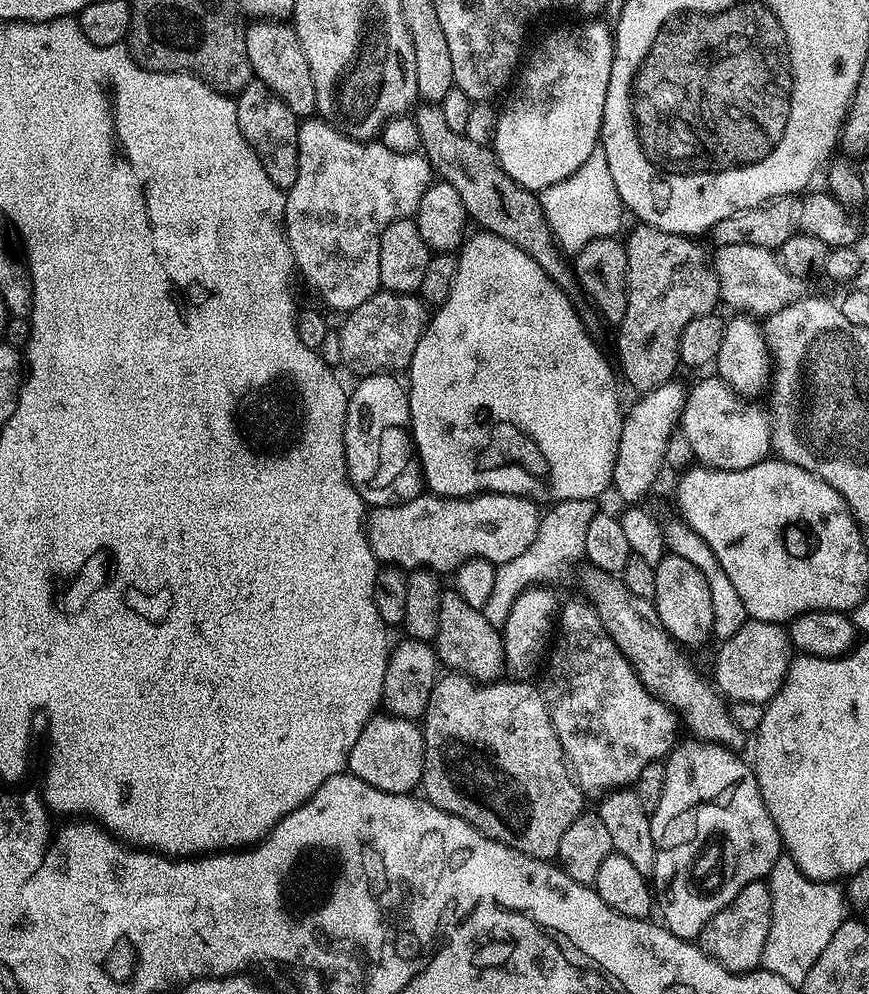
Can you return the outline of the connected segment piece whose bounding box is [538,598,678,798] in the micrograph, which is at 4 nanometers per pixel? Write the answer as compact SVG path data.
M583 599L572 600L565 608L563 605L559 609L558 627L555 629L543 672L544 681L539 681L538 687L548 704L550 722L558 734L565 761L585 797L600 798L635 785L638 774L642 774L646 766L663 761L676 747L677 713L652 695L648 687L636 677L636 671L630 666L630 662L618 650L610 634L606 634L604 623L598 618L596 611Z

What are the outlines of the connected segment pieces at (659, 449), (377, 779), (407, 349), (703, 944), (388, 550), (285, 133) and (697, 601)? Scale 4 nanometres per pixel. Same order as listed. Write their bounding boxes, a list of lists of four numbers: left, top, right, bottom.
[[612,382,688,502],[347,714,424,796],[340,290,426,378],[698,880,772,972],[364,492,542,574],[235,78,301,189],[656,554,714,646]]

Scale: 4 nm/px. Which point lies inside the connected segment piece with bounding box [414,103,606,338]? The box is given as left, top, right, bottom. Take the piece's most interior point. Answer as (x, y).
(497, 204)

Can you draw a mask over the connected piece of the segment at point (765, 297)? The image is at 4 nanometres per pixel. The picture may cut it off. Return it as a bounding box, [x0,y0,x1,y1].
[714,246,793,318]

